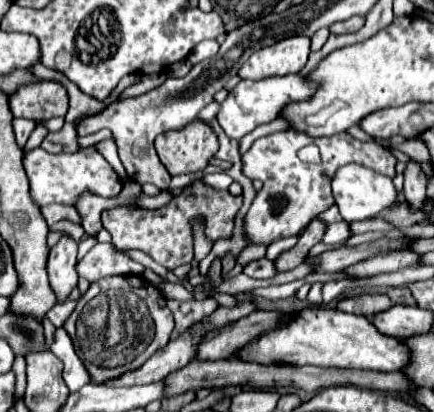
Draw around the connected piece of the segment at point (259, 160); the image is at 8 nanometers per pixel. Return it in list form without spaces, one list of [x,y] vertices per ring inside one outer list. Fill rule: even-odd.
[[[298,130],[274,132],[264,138],[258,138],[252,148],[242,156],[242,174],[264,182],[262,190],[252,202],[250,212],[246,214],[246,232],[252,244],[268,244],[278,238],[298,236],[300,230],[310,224],[310,220],[314,220],[318,214],[322,214],[334,204],[330,182],[336,170],[346,164],[360,164],[394,178],[398,160],[388,148],[376,142],[360,142],[344,132],[318,138],[318,142]],[[308,144],[318,144],[318,148],[324,148],[324,154],[320,152],[320,162],[300,162],[298,150]]]

